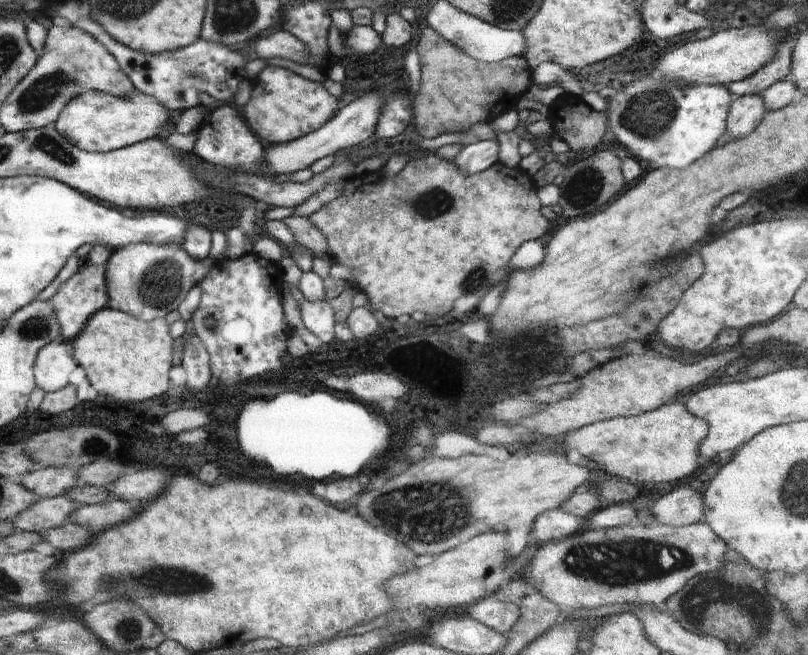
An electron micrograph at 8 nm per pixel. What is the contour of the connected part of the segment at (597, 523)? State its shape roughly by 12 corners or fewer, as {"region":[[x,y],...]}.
{"region":[[630,503],[601,507],[584,520],[584,530],[597,531],[636,520]]}

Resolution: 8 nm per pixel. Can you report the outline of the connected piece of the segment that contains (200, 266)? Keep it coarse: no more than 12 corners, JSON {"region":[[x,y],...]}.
{"region":[[180,243],[116,248],[105,271],[114,308],[164,319],[215,261]]}

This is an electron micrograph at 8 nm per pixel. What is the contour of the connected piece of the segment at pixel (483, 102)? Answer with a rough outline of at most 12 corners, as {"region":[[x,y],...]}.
{"region":[[433,28],[416,46],[416,132],[490,122],[530,84],[524,56],[479,61]]}

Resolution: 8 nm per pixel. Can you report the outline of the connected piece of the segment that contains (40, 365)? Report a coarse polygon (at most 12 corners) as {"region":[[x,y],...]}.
{"region":[[63,340],[37,355],[37,383],[45,390],[68,386],[76,368]]}

